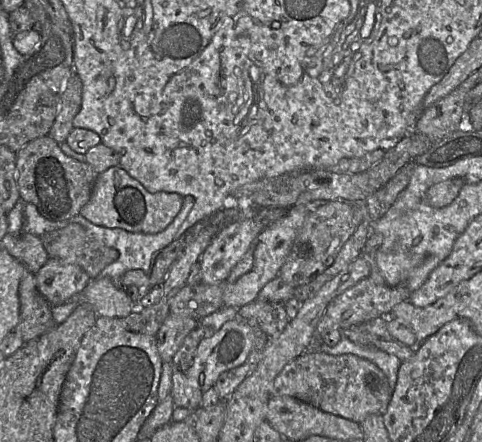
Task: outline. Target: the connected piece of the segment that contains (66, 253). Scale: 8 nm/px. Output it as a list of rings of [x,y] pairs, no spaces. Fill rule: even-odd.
[[[77,223],[47,232],[40,238],[49,258],[79,266],[90,279],[97,278],[119,257],[117,249],[94,239]]]

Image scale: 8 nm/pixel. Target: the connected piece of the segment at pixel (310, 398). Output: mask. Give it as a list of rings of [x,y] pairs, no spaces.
[[[305,351],[289,362],[275,378],[271,397],[291,396],[324,412],[361,423],[369,415],[384,414],[393,389],[383,371],[369,360],[353,354]]]

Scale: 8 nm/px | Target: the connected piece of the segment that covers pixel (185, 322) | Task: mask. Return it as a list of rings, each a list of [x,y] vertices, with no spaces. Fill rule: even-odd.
[[[168,315],[157,333],[157,347],[163,362],[172,362],[185,337],[199,325],[190,317]]]

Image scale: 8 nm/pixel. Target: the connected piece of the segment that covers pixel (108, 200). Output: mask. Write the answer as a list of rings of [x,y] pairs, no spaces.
[[[113,166],[99,174],[88,203],[80,214],[98,226],[121,228],[132,233],[154,234],[163,231],[177,216],[183,205],[178,193],[149,192],[121,166]]]

